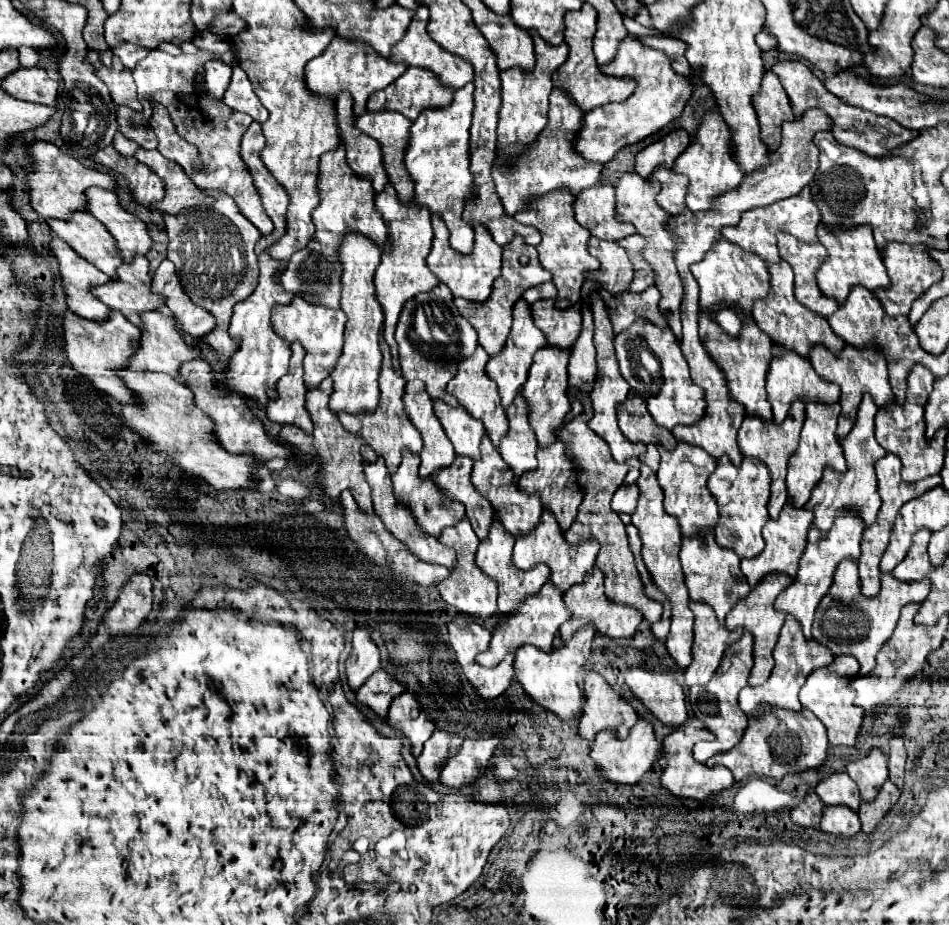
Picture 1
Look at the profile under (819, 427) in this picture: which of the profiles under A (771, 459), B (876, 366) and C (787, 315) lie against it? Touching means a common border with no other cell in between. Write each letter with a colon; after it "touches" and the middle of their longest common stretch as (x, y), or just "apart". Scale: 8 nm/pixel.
A: touches (793, 452)
B: touches (837, 423)
C: apart

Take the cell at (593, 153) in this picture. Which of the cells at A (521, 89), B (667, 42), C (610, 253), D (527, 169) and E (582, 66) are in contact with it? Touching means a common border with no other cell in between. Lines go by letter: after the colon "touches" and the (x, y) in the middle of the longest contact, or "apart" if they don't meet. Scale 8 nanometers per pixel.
A: apart
B: touches (666, 55)
C: apart
D: touches (576, 151)
E: touches (614, 77)

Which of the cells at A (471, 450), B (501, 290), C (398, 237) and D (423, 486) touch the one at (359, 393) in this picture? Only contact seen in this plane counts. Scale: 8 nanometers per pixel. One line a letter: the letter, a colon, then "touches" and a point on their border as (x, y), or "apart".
A: apart
B: apart
C: touches (375, 295)
D: apart

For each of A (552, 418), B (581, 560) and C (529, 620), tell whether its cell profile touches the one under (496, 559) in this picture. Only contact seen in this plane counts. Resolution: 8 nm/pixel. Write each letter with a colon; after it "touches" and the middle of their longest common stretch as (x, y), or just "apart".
A: apart
B: touches (531, 567)
C: touches (527, 599)

